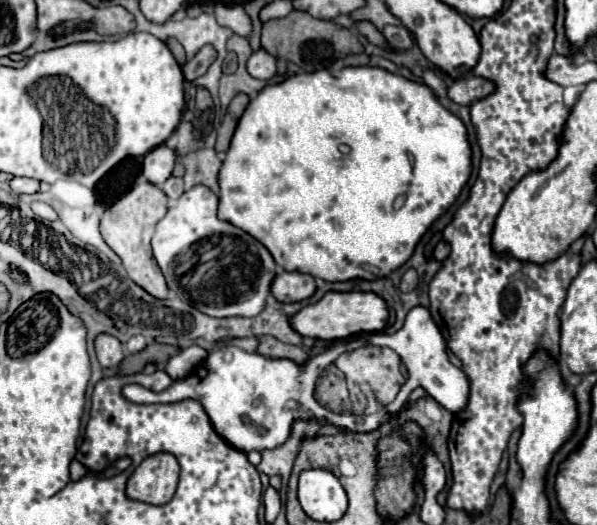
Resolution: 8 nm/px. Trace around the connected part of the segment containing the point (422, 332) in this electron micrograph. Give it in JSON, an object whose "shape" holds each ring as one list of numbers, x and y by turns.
{"shape":[[415,307,409,311,407,319,405,319,405,325,399,329,399,333,388,334,384,331,370,334,368,336,369,343,379,347,389,347,395,352,399,349,399,357,401,361,405,363,407,367,407,381,405,385,401,387,397,399,383,407,387,413,397,413,405,403,407,403,407,397,409,393,415,389,415,387,425,387,427,393,439,401,447,411,451,413,457,413,465,407,467,403,467,397,469,397,469,381,465,377,465,373,461,369,457,369,455,365,449,363,449,357,447,357,447,347,445,347,445,341,443,341,443,335,439,331,439,327,433,323,429,311,425,307]]}

